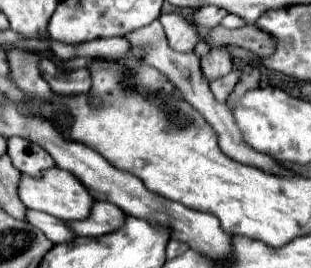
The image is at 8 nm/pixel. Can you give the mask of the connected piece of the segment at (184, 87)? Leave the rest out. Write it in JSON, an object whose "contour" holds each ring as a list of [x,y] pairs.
{"contour":[[[158,19],[152,21],[150,25],[142,27],[142,29],[136,29],[136,31],[132,31],[132,33],[128,33],[126,39],[132,43],[132,47],[144,47],[144,49],[146,49],[144,61],[146,61],[150,67],[154,67],[154,69],[160,69],[160,73],[164,73],[164,75],[168,77],[168,81],[170,81],[172,85],[176,85],[176,89],[182,91],[184,101],[188,101],[188,103],[208,121],[208,125],[216,131],[216,135],[218,135],[218,145],[220,145],[220,149],[222,149],[228,157],[232,157],[232,159],[236,159],[236,161],[240,161],[240,163],[254,165],[254,167],[258,167],[258,169],[262,169],[262,171],[268,171],[268,173],[276,173],[276,175],[284,175],[284,177],[290,177],[290,175],[292,175],[290,171],[286,171],[284,167],[280,167],[272,157],[262,155],[262,153],[250,149],[250,147],[242,141],[242,133],[240,133],[238,125],[234,123],[232,111],[228,109],[226,103],[218,103],[218,101],[214,99],[214,95],[210,93],[210,87],[206,87],[206,81],[202,79],[202,71],[200,71],[200,59],[196,57],[196,53],[178,53],[178,51],[170,49],[170,47],[168,47],[168,41],[166,41],[166,33],[164,33],[164,29],[162,29],[162,25],[160,25]]]}

